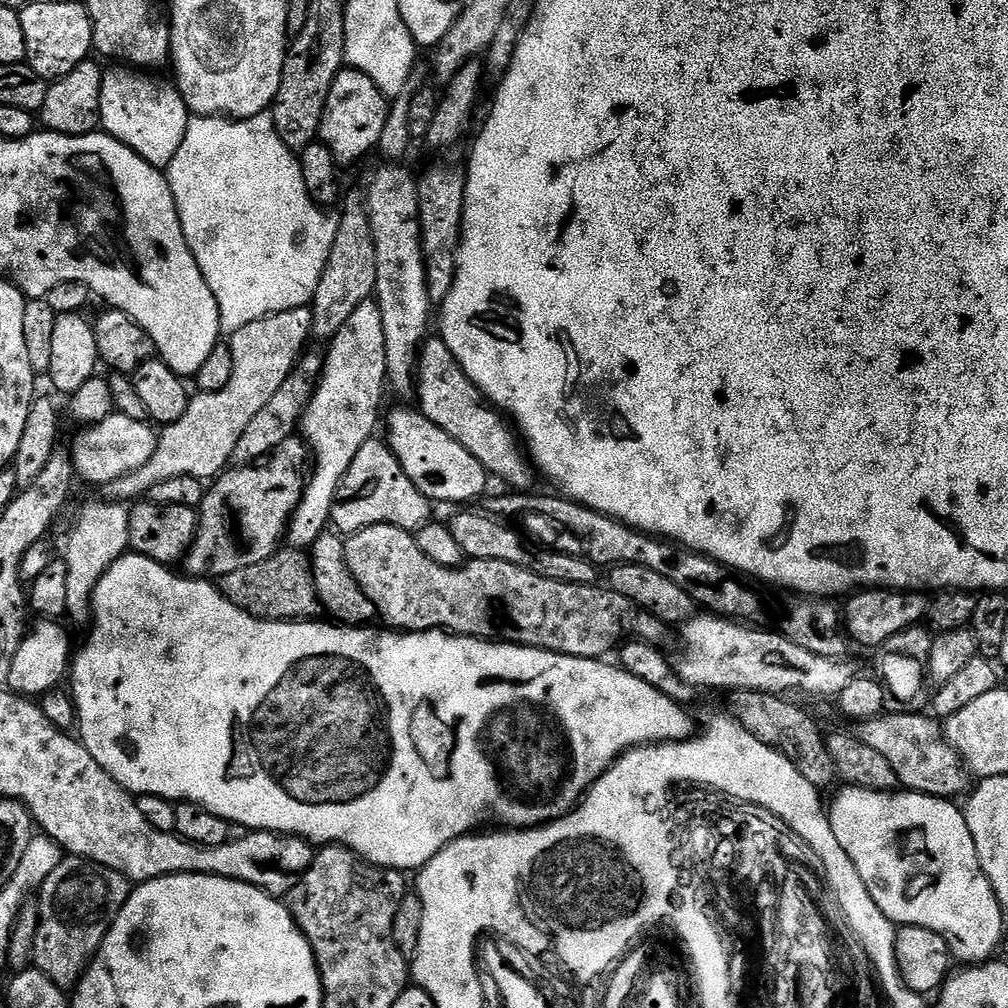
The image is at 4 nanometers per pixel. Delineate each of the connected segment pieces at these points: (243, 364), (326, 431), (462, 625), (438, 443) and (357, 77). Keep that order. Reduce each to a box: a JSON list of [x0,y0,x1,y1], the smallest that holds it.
[[107,306,312,502],[286,299,388,550],[344,524,670,660],[386,408,490,506],[318,66,390,165]]

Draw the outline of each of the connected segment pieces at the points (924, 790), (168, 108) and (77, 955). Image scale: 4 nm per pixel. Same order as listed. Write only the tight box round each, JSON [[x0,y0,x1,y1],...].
[[858,710,970,797],[101,66,190,170],[31,856,130,990]]

